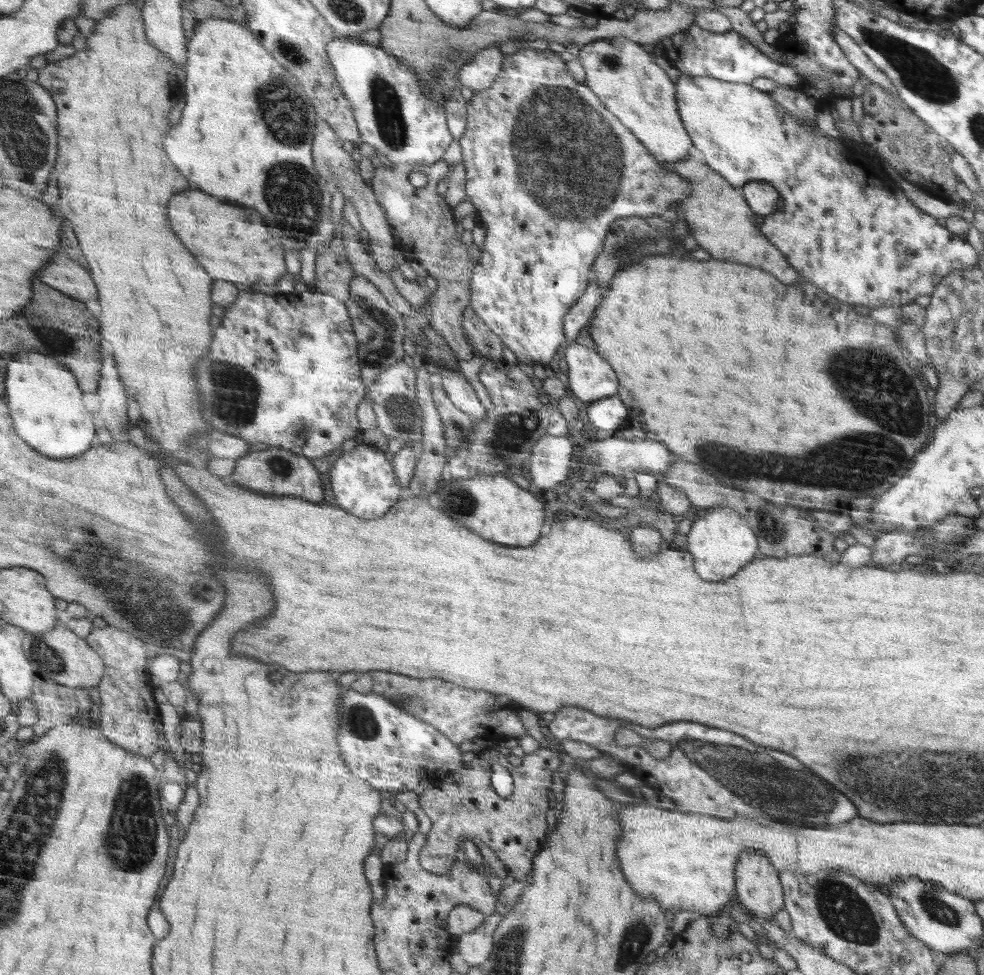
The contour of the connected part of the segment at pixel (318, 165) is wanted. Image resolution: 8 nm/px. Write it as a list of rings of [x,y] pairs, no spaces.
[[[320,119],[316,122],[311,148],[314,168],[318,172],[318,177],[326,182],[326,186],[327,184],[332,184],[334,190],[343,194],[344,201],[352,202],[352,206],[356,208],[356,214],[358,214],[361,225],[368,232],[367,247],[369,251],[373,253],[375,262],[381,269],[381,272],[386,273],[386,276],[390,276],[390,271],[392,271],[390,268],[395,264],[393,258],[395,240],[387,222],[385,210],[378,202],[373,189],[368,184],[365,184],[364,178],[359,174],[358,164],[354,162],[352,155],[342,148],[341,140],[326,121]]]

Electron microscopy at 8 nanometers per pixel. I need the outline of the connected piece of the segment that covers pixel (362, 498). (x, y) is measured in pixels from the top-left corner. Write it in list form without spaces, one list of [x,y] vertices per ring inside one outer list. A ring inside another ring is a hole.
[[[361,442],[351,451],[343,452],[329,471],[330,486],[334,492],[335,505],[358,515],[363,519],[374,519],[384,516],[400,498],[400,482],[392,472],[390,462],[384,452]]]

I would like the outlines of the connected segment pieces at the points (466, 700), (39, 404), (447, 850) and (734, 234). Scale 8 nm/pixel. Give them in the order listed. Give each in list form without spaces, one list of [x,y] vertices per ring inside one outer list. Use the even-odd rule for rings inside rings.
[[[372,670],[372,672],[359,673],[349,689],[360,691],[362,694],[378,694],[390,699],[396,706],[408,711],[408,714],[414,714],[422,722],[436,726],[436,730],[446,734],[456,746],[480,736],[482,730],[486,728],[504,726],[508,720],[512,720],[512,730],[508,736],[521,738],[528,734],[528,729],[524,728],[522,722],[518,720],[518,715],[510,712],[510,708],[506,710],[504,706],[500,706],[500,700],[498,700],[500,695],[492,691],[462,688],[442,678],[420,680],[420,678],[406,678],[402,674]]]
[[[28,354],[12,360],[8,370],[7,401],[12,402],[19,435],[52,458],[76,458],[97,444],[96,416],[84,404],[79,378],[64,363],[44,354]]]
[[[550,744],[548,747],[540,746],[536,752],[526,754],[522,758],[522,765],[512,766],[506,756],[498,751],[484,749],[476,754],[471,761],[470,770],[464,772],[449,771],[448,776],[438,784],[419,794],[419,804],[424,812],[432,817],[432,828],[427,833],[427,844],[419,853],[419,862],[424,870],[436,874],[448,872],[455,864],[455,854],[458,845],[468,840],[482,840],[492,852],[504,863],[504,866],[516,882],[526,880],[526,874],[534,866],[536,853],[546,840],[548,822],[546,810],[549,808],[551,794],[553,793],[554,771],[558,768],[562,758],[558,756],[558,749]],[[498,763],[506,767],[514,780],[514,792],[509,797],[501,797],[494,792],[490,785],[490,766]]]
[[[699,156],[682,158],[678,162],[660,161],[660,163],[668,171],[676,171],[693,186],[690,196],[684,198],[682,202],[678,202],[678,206],[674,210],[677,217],[678,215],[684,217],[686,225],[692,227],[692,236],[699,246],[706,248],[714,258],[718,258],[718,252],[720,252],[720,260],[744,262],[748,266],[768,270],[770,274],[776,274],[776,278],[780,278],[780,282],[794,284],[798,280],[798,274],[794,272],[791,263],[786,260],[782,262],[781,250],[778,249],[776,252],[774,244],[770,244],[770,242],[766,244],[766,236],[760,230],[760,226],[756,222],[755,211],[748,206],[742,188],[732,187],[712,167],[702,162]],[[718,240],[720,240],[720,244],[718,244]]]

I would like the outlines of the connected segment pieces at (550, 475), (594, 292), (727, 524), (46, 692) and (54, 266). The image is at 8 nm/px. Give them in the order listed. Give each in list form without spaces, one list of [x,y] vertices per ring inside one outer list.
[[[544,435],[536,441],[530,457],[530,476],[540,488],[552,488],[566,480],[574,446],[566,436]]]
[[[592,271],[588,278],[587,290],[563,319],[564,334],[566,335],[566,340],[563,344],[564,348],[574,343],[580,330],[590,324],[590,320],[593,318],[592,314],[594,314],[596,306],[600,304],[600,300],[602,300],[602,292],[598,288],[596,274]]]
[[[714,508],[705,516],[693,522],[692,529],[687,535],[686,551],[694,558],[695,570],[700,572],[700,578],[718,582],[728,580],[744,566],[752,563],[754,554],[759,552],[752,528],[748,528],[746,520],[740,520],[738,512],[731,508]]]
[[[46,678],[36,680],[36,694],[32,699],[40,707],[40,722],[32,726],[36,738],[56,726],[72,724],[76,716],[95,705],[89,688],[72,688]]]
[[[56,254],[56,258],[44,268],[46,270],[42,270],[44,274],[40,276],[50,286],[84,302],[92,302],[101,297],[93,273],[68,254]]]

